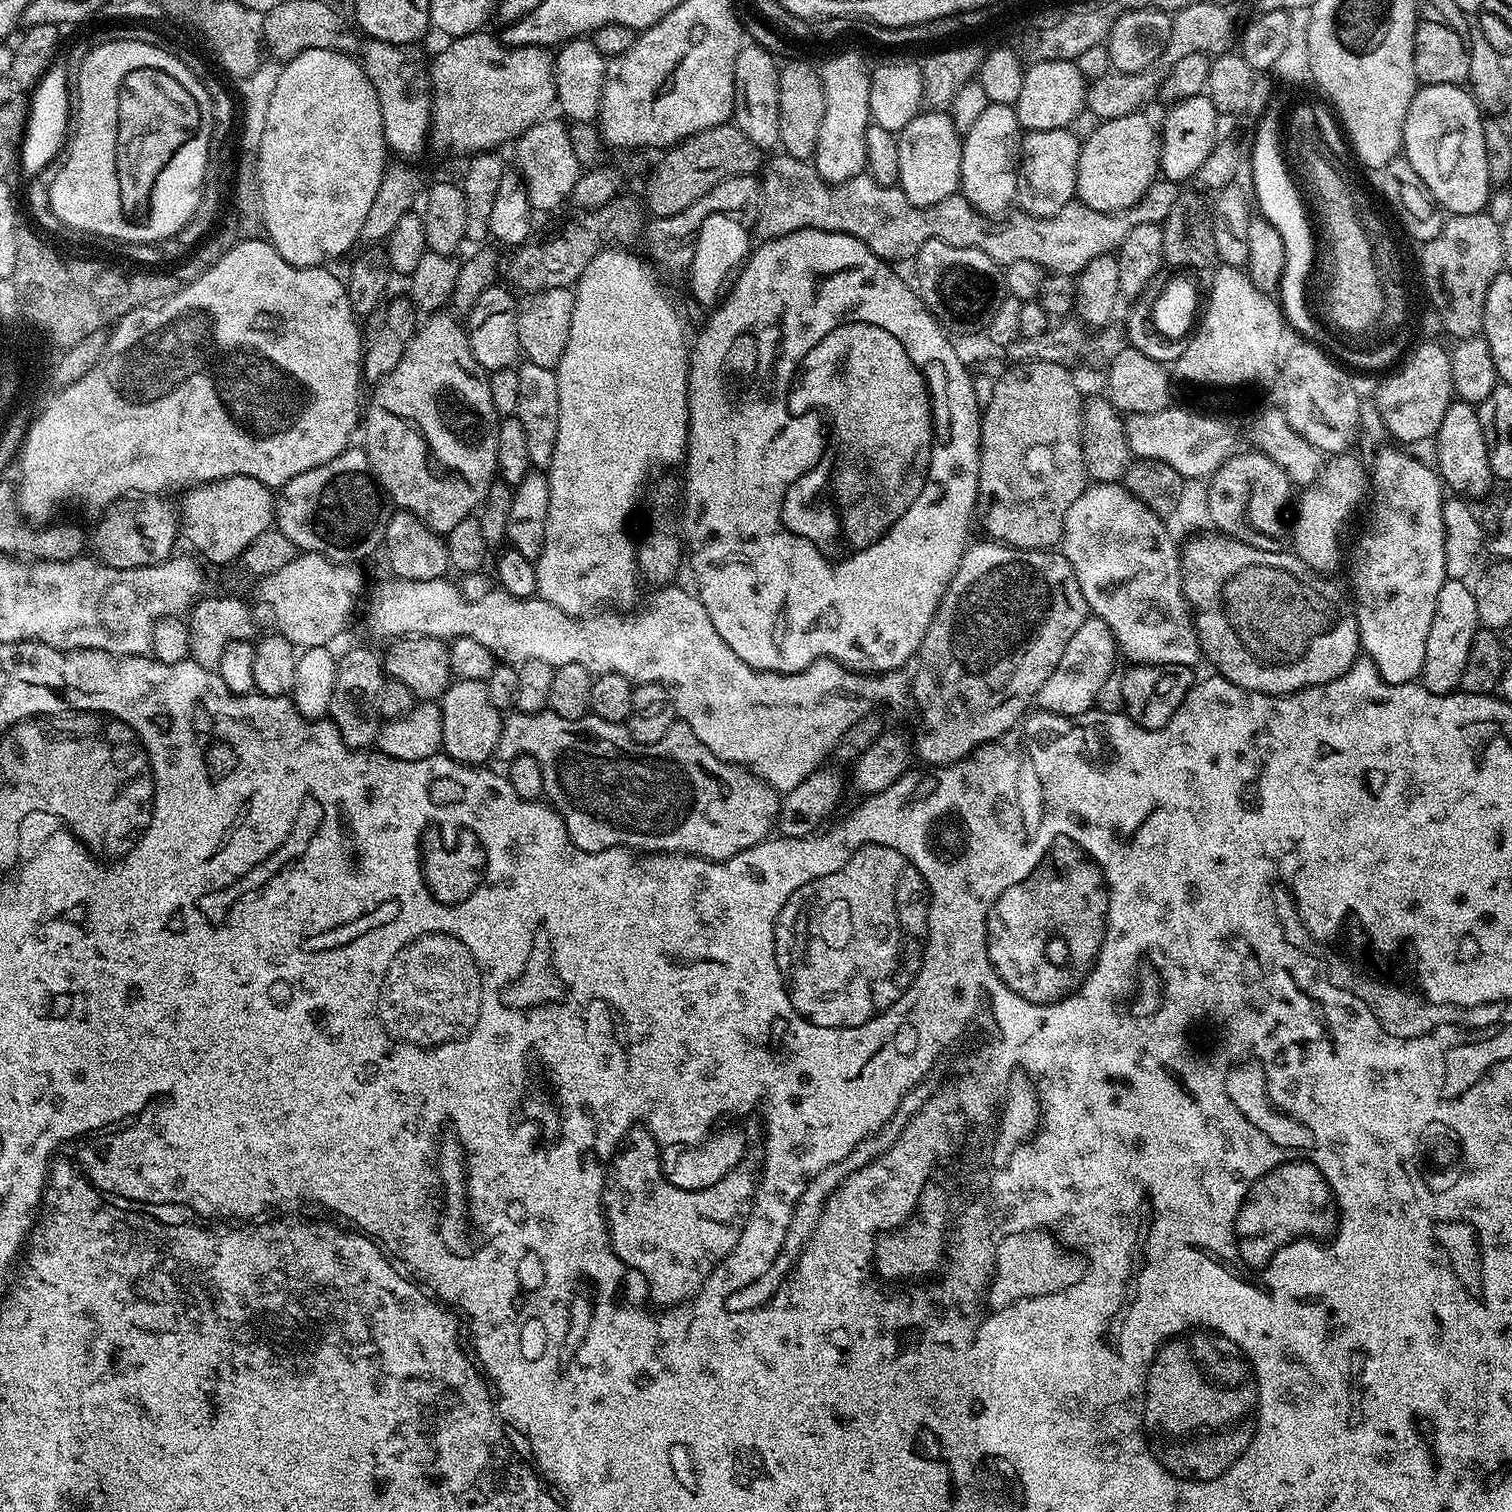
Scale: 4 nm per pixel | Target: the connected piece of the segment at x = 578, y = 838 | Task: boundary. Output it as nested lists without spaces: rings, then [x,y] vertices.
[[[516,710],[503,717],[500,737],[496,742],[496,756],[499,759],[502,758],[501,761],[504,762],[512,760],[516,756],[533,756],[536,759],[538,766],[542,766],[542,770],[544,771],[544,796],[553,805],[558,806],[558,811],[564,818],[564,825],[570,834],[570,838],[574,841],[577,848],[582,849],[583,852],[601,852],[607,848],[630,848],[639,850],[644,854],[655,854],[657,852],[687,854],[689,856],[701,856],[703,860],[719,862],[728,859],[730,856],[737,856],[742,850],[746,850],[755,844],[760,844],[773,835],[780,815],[781,797],[778,795],[776,789],[769,787],[767,790],[758,790],[758,794],[756,794],[756,788],[754,786],[758,782],[754,782],[754,777],[757,775],[755,772],[749,770],[744,776],[738,774],[738,780],[734,782],[734,788],[736,790],[732,792],[732,798],[720,798],[720,778],[718,778],[718,774],[712,776],[712,772],[706,772],[706,770],[694,774],[686,766],[686,760],[698,750],[698,742],[694,742],[695,736],[694,730],[690,730],[688,724],[677,722],[670,726],[670,730],[666,730],[666,734],[658,742],[654,742],[653,744],[640,744],[629,734],[624,724],[611,724],[591,714],[583,716],[580,720],[567,720],[550,710],[543,712],[522,712]]]

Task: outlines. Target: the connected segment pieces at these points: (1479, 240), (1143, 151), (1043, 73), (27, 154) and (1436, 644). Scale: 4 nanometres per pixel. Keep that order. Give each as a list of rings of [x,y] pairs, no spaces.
[[[1487,211],[1447,217],[1444,233],[1434,243],[1428,244],[1428,252],[1425,252],[1428,284],[1436,304],[1440,305],[1436,320],[1446,335],[1456,336],[1457,341],[1481,335],[1486,294],[1490,282],[1494,282],[1503,266],[1500,222],[1490,217]]]
[[[1136,119],[1105,123],[1104,129],[1084,145],[1080,177],[1076,183],[1078,200],[1107,220],[1119,221],[1120,216],[1135,217],[1143,209],[1149,194],[1157,191],[1159,184],[1156,183],[1162,180],[1164,141],[1161,133],[1156,133],[1155,123]]]
[[[1046,62],[1033,64],[1024,73],[1022,91],[1014,109],[1017,120],[1025,129],[1058,130],[1070,128],[1080,115],[1088,112],[1088,83],[1082,78],[1082,70],[1076,62]]]
[[[60,58],[49,65],[47,71],[40,77],[33,87],[28,102],[25,119],[24,140],[21,144],[20,168],[25,175],[32,175],[42,170],[50,160],[59,157],[68,140],[70,130],[70,115],[72,108],[72,94],[70,91],[70,72]]]
[[[1445,580],[1438,590],[1438,602],[1434,610],[1434,622],[1430,622],[1430,634],[1426,634],[1426,658],[1422,683],[1439,696],[1459,689],[1462,670],[1466,670],[1466,654],[1479,625],[1475,594],[1464,580]]]

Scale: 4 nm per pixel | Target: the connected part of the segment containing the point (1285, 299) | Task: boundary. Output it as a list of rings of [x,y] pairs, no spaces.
[[[1277,102],[1270,106],[1270,110],[1262,118],[1256,140],[1252,143],[1252,159],[1250,173],[1252,184],[1256,187],[1254,198],[1266,210],[1270,222],[1278,226],[1282,234],[1282,242],[1286,246],[1288,265],[1284,271],[1284,287],[1282,289],[1282,307],[1287,327],[1297,332],[1301,341],[1312,341],[1314,337],[1323,338],[1323,332],[1316,329],[1307,316],[1305,306],[1305,282],[1308,280],[1310,266],[1313,264],[1315,245],[1311,239],[1318,234],[1317,225],[1310,215],[1309,209],[1302,203],[1301,193],[1290,175],[1290,169],[1282,155],[1282,137],[1285,135],[1286,108]]]

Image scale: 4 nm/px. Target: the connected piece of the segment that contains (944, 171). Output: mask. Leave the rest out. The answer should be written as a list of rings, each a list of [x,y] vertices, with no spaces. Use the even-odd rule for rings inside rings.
[[[951,107],[924,108],[906,126],[906,130],[899,133],[896,145],[898,146],[898,185],[905,192],[906,198],[912,204],[928,205],[957,191],[960,183],[960,142],[962,133],[958,126],[954,126],[954,114]]]

